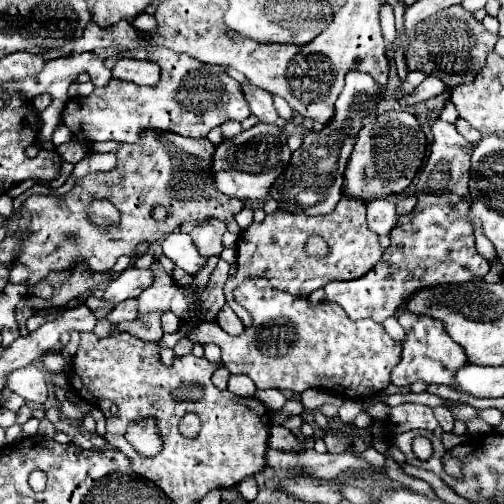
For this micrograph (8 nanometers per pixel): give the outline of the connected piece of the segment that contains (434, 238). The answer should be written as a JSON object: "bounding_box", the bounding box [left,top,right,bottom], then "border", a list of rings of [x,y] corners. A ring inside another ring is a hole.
{"bounding_box":[324,120,490,322],"border":[[[434,120],[432,134],[432,154],[416,186],[416,194],[420,194],[418,204],[410,214],[398,216],[398,228],[392,228],[390,246],[384,250],[382,260],[358,280],[330,282],[324,288],[326,300],[340,304],[350,320],[370,318],[384,322],[418,288],[482,280],[490,270],[490,262],[476,250],[472,226],[466,220],[466,212],[470,210],[468,180],[472,144],[454,124],[444,120]]]}

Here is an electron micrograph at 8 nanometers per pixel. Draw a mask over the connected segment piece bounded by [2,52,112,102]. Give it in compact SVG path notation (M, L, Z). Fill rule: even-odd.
M86 52L86 54L78 54L78 56L68 56L68 58L58 58L58 60L50 60L46 62L46 68L42 68L40 74L36 76L28 76L26 80L16 80L16 82L4 82L2 84L2 92L6 96L26 96L28 100L32 100L34 96L38 94L50 94L52 98L58 98L62 102L68 100L66 92L68 92L68 86L72 84L72 80L76 80L80 74L90 74L92 78L92 84L95 87L103 87L108 84L111 77L111 71L106 70L104 66L104 60L102 58L96 58L94 54Z

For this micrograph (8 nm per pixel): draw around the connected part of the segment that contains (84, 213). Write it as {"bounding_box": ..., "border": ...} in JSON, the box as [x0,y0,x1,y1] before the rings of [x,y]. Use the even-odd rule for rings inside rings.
{"bounding_box":[16,132,244,286],"border":[[[142,132],[142,140],[138,144],[120,144],[116,150],[118,164],[110,172],[96,172],[80,178],[70,192],[64,196],[46,196],[46,194],[30,194],[24,202],[24,206],[30,212],[30,224],[28,234],[22,240],[22,248],[18,248],[18,260],[16,264],[24,264],[28,268],[28,286],[34,286],[40,282],[48,272],[52,270],[66,270],[72,264],[76,264],[78,258],[86,260],[90,270],[102,272],[110,270],[116,260],[124,254],[132,254],[134,248],[140,242],[160,242],[166,234],[170,234],[174,228],[178,228],[184,222],[204,222],[210,218],[222,220],[226,224],[234,222],[234,216],[244,208],[244,200],[238,198],[226,198],[222,192],[214,188],[214,182],[210,180],[210,160],[214,156],[214,144],[208,138],[184,138],[174,132]],[[94,198],[106,198],[110,200],[122,214],[120,226],[112,228],[110,232],[102,232],[100,228],[92,226],[88,220],[88,204]],[[156,206],[164,206],[168,210],[168,218],[164,222],[158,222],[152,218],[152,210]]]}

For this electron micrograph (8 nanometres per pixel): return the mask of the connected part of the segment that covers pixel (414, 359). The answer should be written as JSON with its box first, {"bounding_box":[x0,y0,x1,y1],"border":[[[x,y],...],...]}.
{"bounding_box":[392,312,466,386],"border":[[[400,312],[398,322],[406,332],[404,338],[404,352],[400,364],[392,370],[392,384],[396,386],[410,386],[416,380],[424,380],[428,384],[452,384],[454,372],[462,368],[466,362],[466,352],[462,346],[456,344],[438,320],[430,320],[430,316],[410,316],[410,312]]]}

